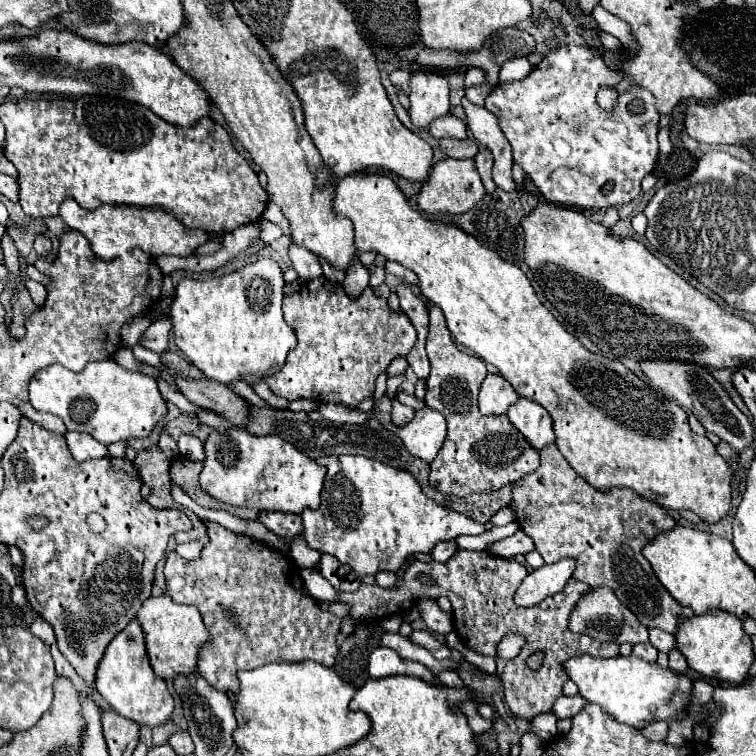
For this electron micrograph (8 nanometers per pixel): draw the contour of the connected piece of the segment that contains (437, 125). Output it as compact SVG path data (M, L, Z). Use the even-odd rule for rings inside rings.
M448 114L444 118L438 118L436 122L432 122L430 128L428 128L428 132L434 138L438 138L438 140L440 138L458 138L458 140L466 140L468 138L466 124L460 118L452 116L452 114Z

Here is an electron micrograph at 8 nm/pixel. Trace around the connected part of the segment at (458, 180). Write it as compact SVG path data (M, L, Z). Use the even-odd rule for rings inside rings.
M440 160L434 164L428 182L418 192L418 208L426 214L464 214L486 194L472 160Z

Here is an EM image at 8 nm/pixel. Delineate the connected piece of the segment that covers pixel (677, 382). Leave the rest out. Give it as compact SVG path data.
M642 362L644 374L652 380L652 384L660 390L666 390L666 394L676 400L678 406L692 412L706 428L706 432L716 434L720 440L728 442L736 452L742 452L754 442L754 426L750 420L734 406L734 402L728 398L726 390L712 378L712 374L706 368L688 364L688 362Z

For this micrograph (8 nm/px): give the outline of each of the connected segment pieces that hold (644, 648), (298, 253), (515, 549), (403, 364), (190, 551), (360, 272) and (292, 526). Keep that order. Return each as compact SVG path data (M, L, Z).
M650 642L634 644L634 646L632 646L632 652L638 654L642 660L648 660L648 662L656 662L656 660L658 660L658 650L656 650Z
M290 248L290 260L294 264L294 270L298 272L300 280L312 280L322 276L322 268L316 260L316 256L312 252L308 252L306 248Z
M518 530L514 536L508 536L500 542L494 542L490 548L490 554L500 556L500 558L512 558L516 554L528 554L532 552L536 546L532 542L532 538L528 538L528 534L524 534L522 530Z
M396 358L396 360L388 366L386 374L388 374L388 378L392 378L392 376L402 376L402 374L406 372L406 368L408 368L406 358Z
M188 542L188 544L178 544L176 546L176 552L186 558L186 560L194 560L200 556L200 550L202 550L202 542Z
M354 260L352 266L346 272L342 286L344 286L344 290L346 290L348 296L356 298L368 286L368 270L358 260Z
M258 512L260 518L258 522L262 522L268 530L272 530L274 534L282 536L282 538L294 538L302 528L300 528L300 516L296 514L284 514L284 512Z

